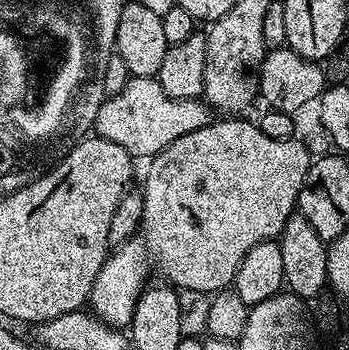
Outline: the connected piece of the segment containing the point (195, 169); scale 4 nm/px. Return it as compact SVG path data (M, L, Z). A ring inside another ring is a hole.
M214 120L207 127L199 127L199 131L191 131L187 135L175 139L175 143L171 143L162 153L158 153L156 157L148 162L149 170L145 173L145 189L143 188L141 193L141 198L143 199L141 227L130 241L124 241L121 245L116 246L109 256L106 257L103 267L99 267L99 275L95 275L95 283L89 292L88 308L102 325L108 325L119 330L132 326L133 312L137 306L137 301L147 288L145 280L152 275L153 268L157 268L166 277L162 278L170 286L176 287L178 290L190 289L191 291L201 291L208 295L228 290L236 282L239 263L243 263L247 251L251 251L251 247L255 247L264 241L280 238L287 219L293 216L297 209L299 191L303 187L303 179L307 179L307 171L311 164L311 156L309 157L308 151L305 150L304 143L297 141L298 139L271 139L268 135L263 135L263 131L252 120L221 120L225 121Z

